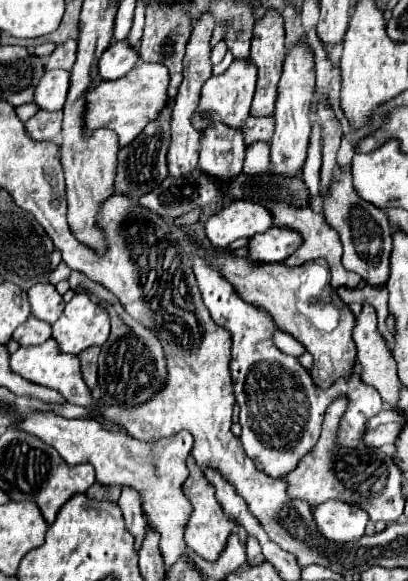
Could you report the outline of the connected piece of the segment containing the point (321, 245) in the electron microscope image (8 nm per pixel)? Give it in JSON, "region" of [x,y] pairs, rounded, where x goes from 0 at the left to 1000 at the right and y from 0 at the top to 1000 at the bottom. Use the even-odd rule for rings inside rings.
{"region":[[[637,346],[667,370],[672,370],[672,387],[676,391],[706,391],[706,394],[721,394],[740,404],[740,425],[716,435],[696,449],[696,456],[706,460],[725,460],[725,456],[745,456],[755,449],[775,449],[775,446],[794,446],[809,460],[809,473],[814,473],[814,497],[828,497],[828,494],[873,494],[882,487],[882,477],[873,470],[858,470],[838,460],[838,418],[828,411],[828,401],[799,384],[794,370],[789,367],[770,367],[760,356],[716,356],[706,349],[681,349],[681,346]]]}

